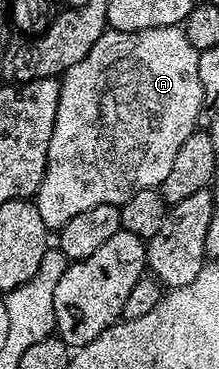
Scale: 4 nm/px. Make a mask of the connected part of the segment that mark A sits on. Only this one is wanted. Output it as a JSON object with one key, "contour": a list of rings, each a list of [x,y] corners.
{"contour":[[[180,26],[156,27],[155,29],[143,29],[142,31],[115,31],[107,29],[91,45],[91,53],[79,61],[79,65],[71,65],[64,75],[60,76],[61,88],[59,89],[59,101],[55,109],[55,125],[51,133],[51,145],[47,149],[47,169],[43,173],[43,181],[39,185],[35,196],[35,202],[39,209],[39,217],[43,217],[46,228],[59,229],[71,221],[71,217],[84,213],[85,210],[95,205],[104,203],[123,204],[135,193],[152,187],[160,188],[163,181],[167,181],[167,173],[171,173],[171,165],[175,161],[175,153],[179,153],[179,145],[191,137],[191,133],[198,130],[203,107],[203,85],[199,85],[199,53],[187,41],[184,30]]]}

